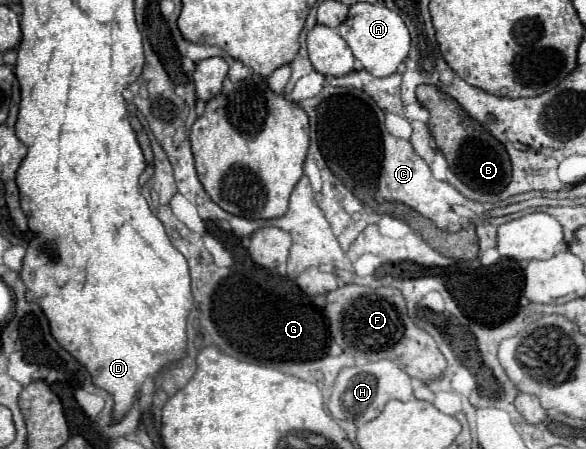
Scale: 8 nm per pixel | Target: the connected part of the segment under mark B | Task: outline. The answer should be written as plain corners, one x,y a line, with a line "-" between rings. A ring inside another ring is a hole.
420,85
416,89
416,99
428,109
428,129
436,141
436,147
446,157
450,171
464,181
474,191
500,193
510,183
510,159
504,145
494,139
478,121
466,115
466,111
448,95
444,95
434,85

